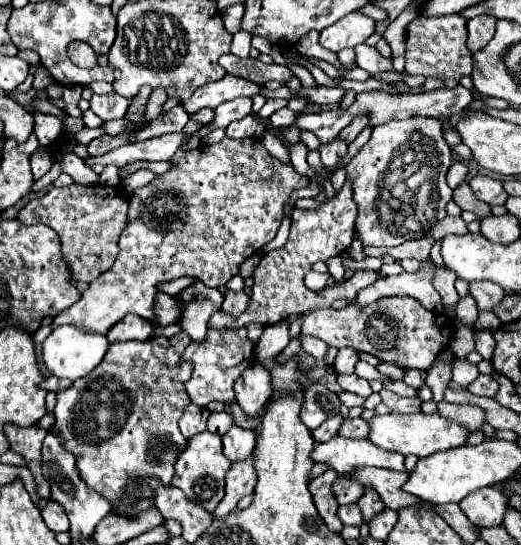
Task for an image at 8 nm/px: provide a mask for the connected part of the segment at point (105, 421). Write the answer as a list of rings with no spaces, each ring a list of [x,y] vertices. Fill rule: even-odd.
[[[183,332],[175,336],[153,336],[145,342],[133,340],[111,344],[103,362],[93,372],[75,380],[71,388],[57,392],[55,424],[49,430],[63,436],[63,446],[77,456],[81,478],[89,488],[105,494],[113,504],[113,510],[119,514],[135,516],[139,510],[153,506],[151,502],[139,502],[133,508],[117,504],[117,498],[129,490],[133,478],[141,474],[153,474],[163,482],[171,482],[173,478],[173,464],[177,460],[175,450],[177,446],[185,444],[185,438],[179,430],[179,418],[185,406],[191,402],[189,394],[185,392],[185,380],[191,378],[193,364],[181,358],[189,344],[191,338]]]

